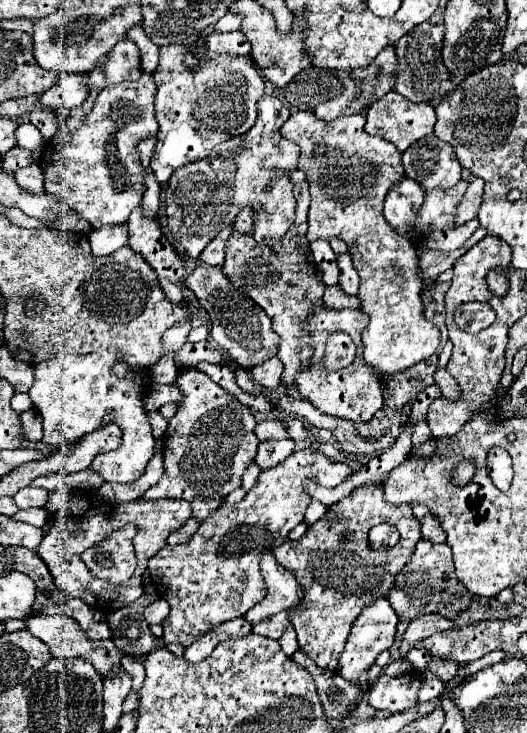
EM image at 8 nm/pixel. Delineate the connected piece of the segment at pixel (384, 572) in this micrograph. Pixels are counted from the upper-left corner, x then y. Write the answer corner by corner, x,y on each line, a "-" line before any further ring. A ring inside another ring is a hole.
364,484
348,498
328,506
324,518
310,524
298,540
286,540
274,548
276,560
290,570
302,586
302,600
290,610
290,624
296,628
300,648
326,670
338,670
338,656
344,650
348,632
358,614
394,588
396,576
404,570
420,540
420,520
408,504
390,504
382,498
380,486
-
376,524
392,524
400,532
394,548
374,550
368,544
368,530

